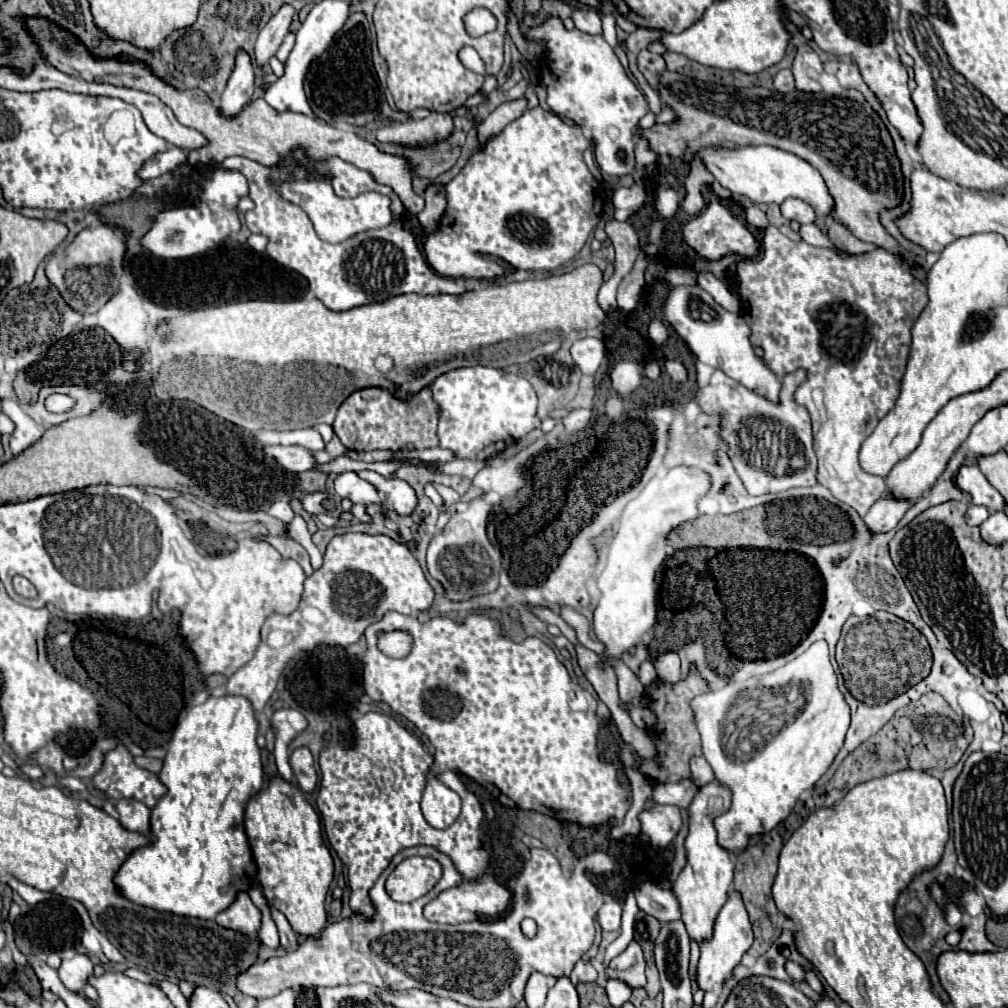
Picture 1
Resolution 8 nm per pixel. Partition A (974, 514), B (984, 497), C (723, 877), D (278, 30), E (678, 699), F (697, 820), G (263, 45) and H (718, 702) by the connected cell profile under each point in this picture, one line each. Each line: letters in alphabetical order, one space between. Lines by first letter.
A
B
C F
D G
E
H

